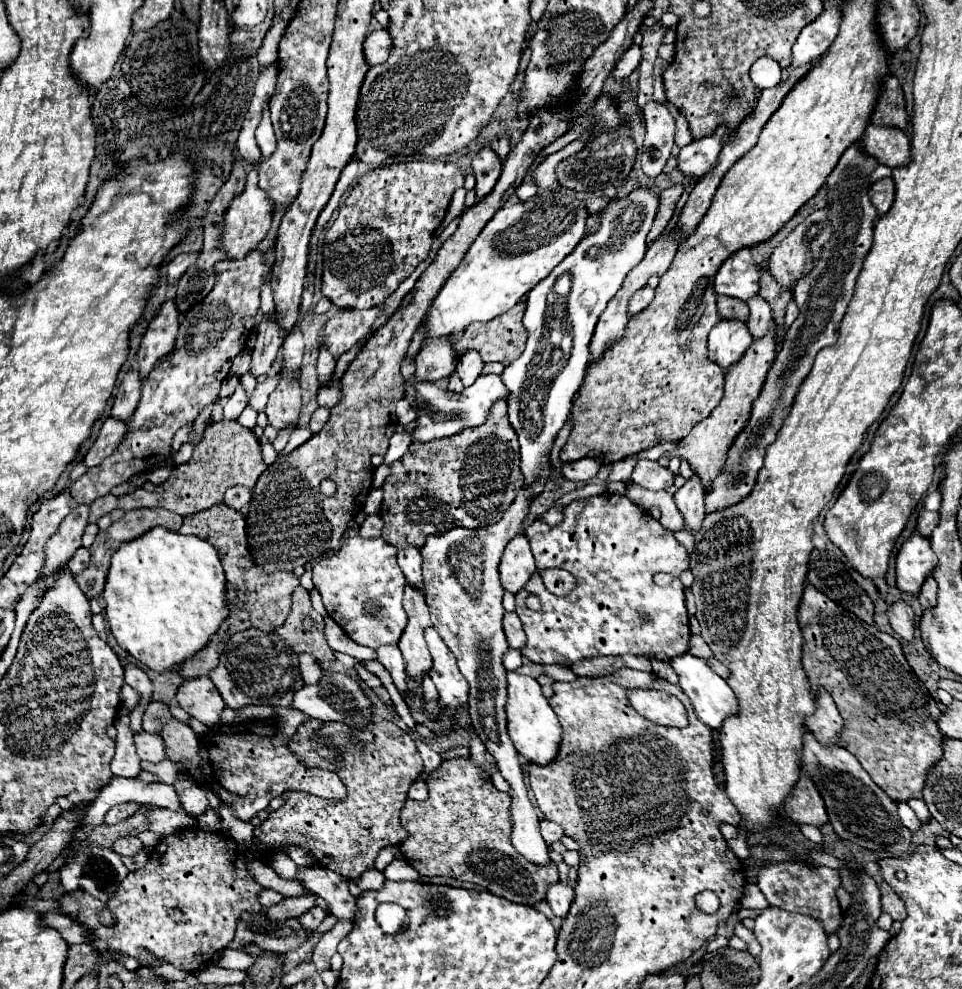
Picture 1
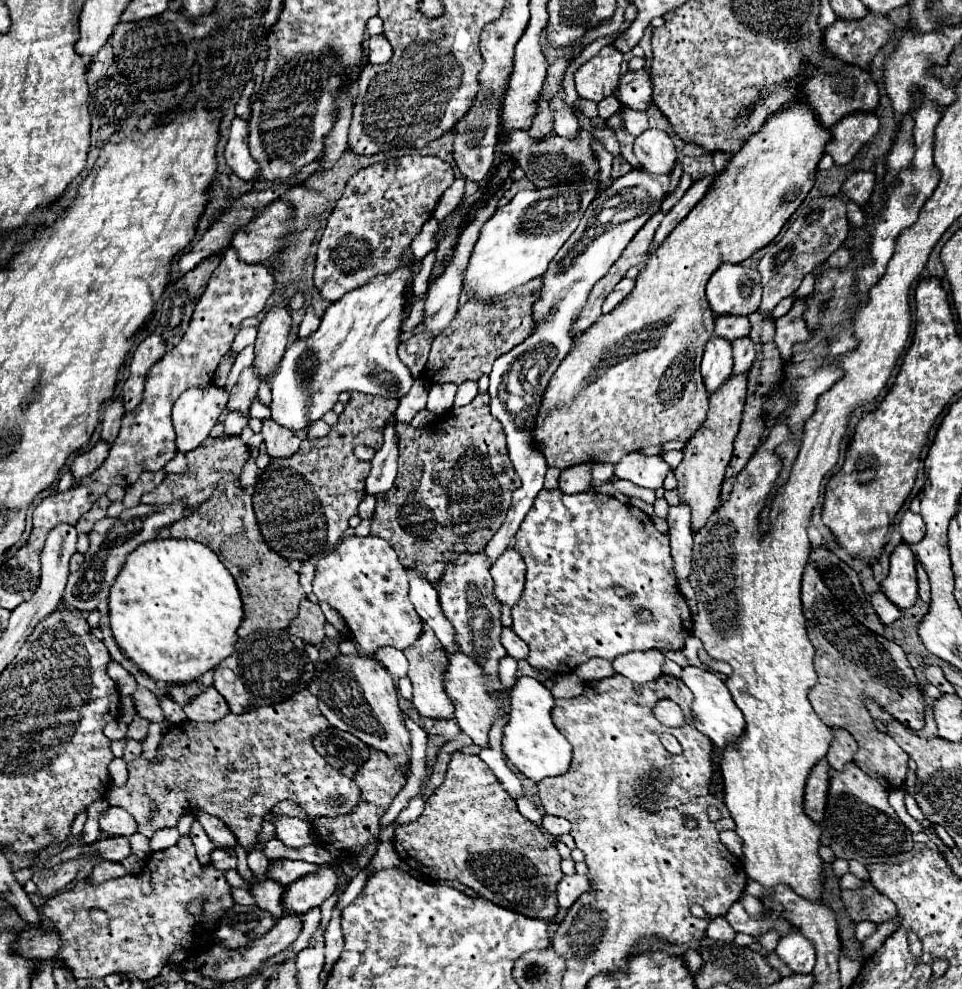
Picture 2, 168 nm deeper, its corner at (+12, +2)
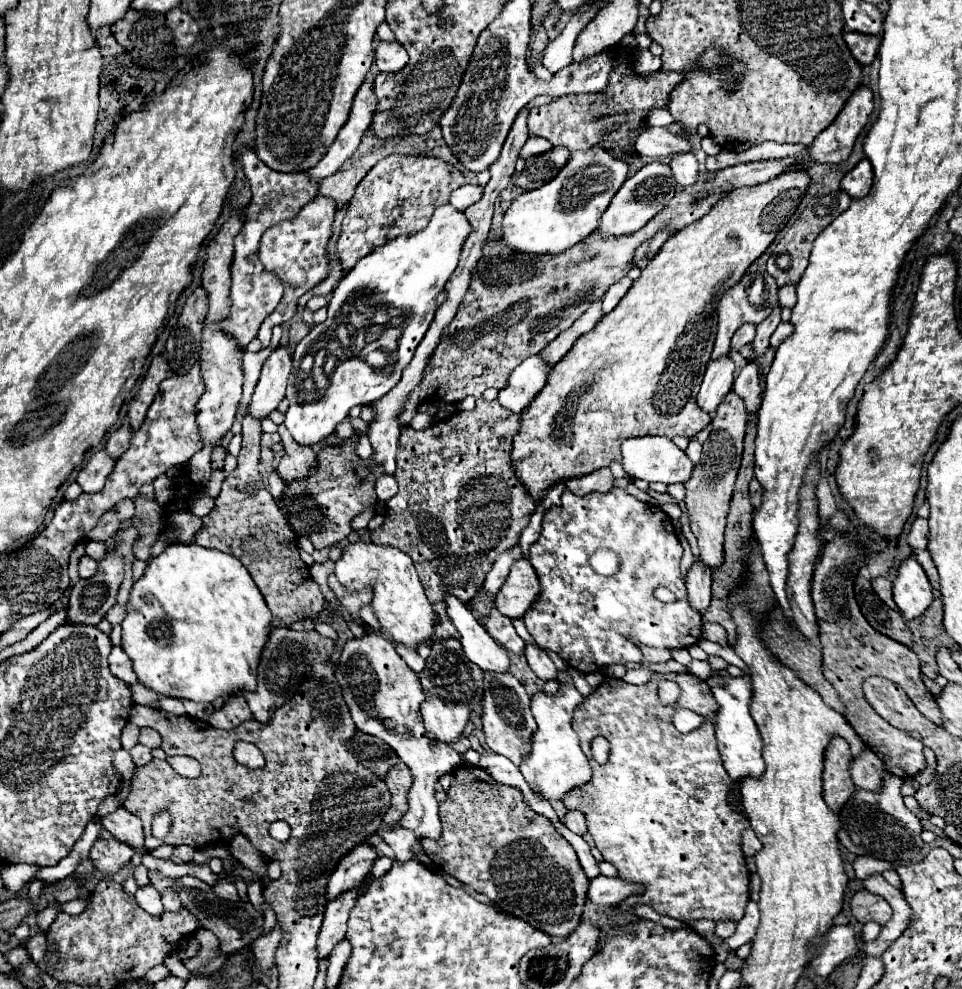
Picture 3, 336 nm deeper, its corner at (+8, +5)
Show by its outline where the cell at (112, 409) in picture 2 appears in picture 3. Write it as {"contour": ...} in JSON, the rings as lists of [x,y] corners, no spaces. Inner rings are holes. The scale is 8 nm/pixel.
{"contour":[[[124,422],[106,442],[106,452],[116,460],[120,458],[120,454],[124,454],[130,446],[130,434],[132,434],[132,428],[128,422]]]}

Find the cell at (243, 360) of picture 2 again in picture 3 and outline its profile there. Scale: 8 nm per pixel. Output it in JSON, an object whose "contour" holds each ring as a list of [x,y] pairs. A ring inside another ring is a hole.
{"contour":[[[314,198],[308,204],[304,204],[304,208],[296,214],[296,218],[292,220],[284,220],[272,228],[268,228],[262,234],[260,240],[260,262],[264,264],[266,270],[274,272],[276,276],[280,276],[282,284],[284,284],[284,296],[280,300],[280,304],[276,306],[276,310],[262,322],[260,330],[258,330],[258,340],[262,342],[262,348],[268,346],[270,336],[272,336],[272,326],[276,324],[284,324],[288,322],[294,312],[296,312],[296,304],[298,298],[308,292],[312,286],[316,286],[320,280],[326,278],[328,274],[328,260],[326,260],[326,242],[332,234],[330,226],[334,220],[334,212],[336,212],[336,204],[334,200],[328,198]]]}

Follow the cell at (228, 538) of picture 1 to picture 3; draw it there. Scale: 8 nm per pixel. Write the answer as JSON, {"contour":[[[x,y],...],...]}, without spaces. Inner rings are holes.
{"contour":[[[248,410],[242,412],[242,450],[238,454],[238,466],[224,478],[220,494],[214,498],[214,510],[206,516],[202,516],[200,532],[194,536],[194,544],[216,548],[220,552],[226,552],[230,556],[236,556],[246,570],[250,572],[252,580],[260,588],[264,602],[268,604],[268,610],[272,612],[272,628],[276,626],[292,626],[302,620],[316,620],[318,612],[324,610],[326,602],[318,590],[318,586],[312,582],[308,566],[300,558],[300,550],[296,546],[296,536],[290,528],[286,528],[286,518],[276,506],[276,500],[268,490],[264,490],[264,482],[260,476],[258,456],[260,456],[260,420],[256,420]]]}

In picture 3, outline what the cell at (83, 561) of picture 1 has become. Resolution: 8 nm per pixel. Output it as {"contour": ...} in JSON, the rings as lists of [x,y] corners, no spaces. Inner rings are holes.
{"contour":[[[82,556],[80,558],[80,564],[78,564],[78,572],[80,572],[80,578],[90,578],[98,568],[98,562],[90,556]]]}

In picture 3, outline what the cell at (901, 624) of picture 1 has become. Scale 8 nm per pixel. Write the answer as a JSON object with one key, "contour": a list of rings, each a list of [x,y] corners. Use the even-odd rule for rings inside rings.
{"contour":[[[874,578],[872,580],[872,588],[880,596],[880,600],[884,604],[888,604],[888,608],[896,608],[896,604],[892,602],[892,582],[890,580],[886,580],[886,578]]]}

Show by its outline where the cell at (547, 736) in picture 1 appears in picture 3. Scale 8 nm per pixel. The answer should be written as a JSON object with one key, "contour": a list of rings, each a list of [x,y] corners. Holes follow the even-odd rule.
{"contour":[[[574,684],[560,686],[556,694],[546,694],[542,690],[532,696],[530,710],[538,728],[532,734],[530,750],[528,750],[528,756],[524,756],[524,764],[520,764],[520,772],[530,784],[530,788],[540,792],[544,798],[560,800],[568,790],[572,790],[574,786],[586,784],[592,776],[588,758],[582,752],[578,744],[578,736],[570,726],[572,712],[580,702],[582,702],[582,696],[574,688]]]}

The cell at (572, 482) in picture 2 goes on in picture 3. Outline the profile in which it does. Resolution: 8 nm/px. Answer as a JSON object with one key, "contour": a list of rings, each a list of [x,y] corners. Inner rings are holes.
{"contour":[[[600,468],[596,472],[590,472],[588,476],[576,478],[576,480],[568,480],[566,488],[570,492],[574,492],[576,496],[584,496],[588,492],[608,492],[612,488],[612,472],[610,468]]]}

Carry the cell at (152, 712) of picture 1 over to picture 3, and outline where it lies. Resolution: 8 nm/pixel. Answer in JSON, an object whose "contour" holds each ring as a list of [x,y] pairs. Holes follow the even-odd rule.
{"contour":[[[142,728],[140,730],[140,744],[148,746],[148,748],[158,748],[160,746],[160,734],[152,728]]]}

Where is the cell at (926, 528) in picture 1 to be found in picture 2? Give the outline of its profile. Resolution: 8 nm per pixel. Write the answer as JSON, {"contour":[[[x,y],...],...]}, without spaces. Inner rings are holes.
{"contour":[[[906,511],[902,521],[900,521],[900,533],[902,533],[902,541],[906,545],[914,545],[918,541],[924,539],[924,521],[920,515]]]}

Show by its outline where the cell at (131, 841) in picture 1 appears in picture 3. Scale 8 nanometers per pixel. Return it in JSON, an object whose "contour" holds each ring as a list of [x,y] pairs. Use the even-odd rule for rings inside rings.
{"contour":[[[98,838],[90,850],[90,860],[94,862],[94,866],[98,870],[102,870],[106,876],[110,876],[118,868],[126,866],[130,862],[132,854],[134,854],[134,848],[124,842],[118,842],[114,838],[110,838],[110,840]]]}

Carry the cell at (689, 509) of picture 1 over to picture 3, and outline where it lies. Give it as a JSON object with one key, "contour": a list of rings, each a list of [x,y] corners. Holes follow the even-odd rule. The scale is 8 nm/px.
{"contour":[[[694,560],[688,568],[686,590],[690,604],[702,614],[710,604],[710,568],[702,560]]]}

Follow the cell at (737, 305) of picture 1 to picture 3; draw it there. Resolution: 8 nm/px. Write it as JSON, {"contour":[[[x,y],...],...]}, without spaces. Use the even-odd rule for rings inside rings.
{"contour":[[[742,324],[738,328],[738,332],[732,336],[732,350],[740,350],[744,344],[752,342],[754,340],[754,332],[756,332],[754,324]]]}

